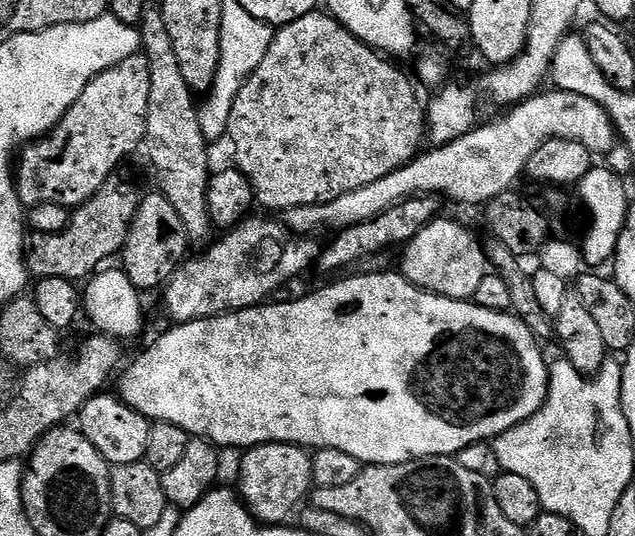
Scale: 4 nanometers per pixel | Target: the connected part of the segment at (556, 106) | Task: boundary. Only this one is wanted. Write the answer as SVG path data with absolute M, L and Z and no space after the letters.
M545 89L530 95L525 102L516 104L512 110L502 115L505 115L502 119L486 127L474 126L472 131L460 135L455 141L442 143L429 149L433 151L426 150L418 154L410 163L387 177L347 192L337 200L288 208L284 212L284 226L288 230L290 227L299 237L311 237L315 231L344 233L361 223L372 223L406 199L424 195L454 199L457 203L484 205L504 191L514 190L516 183L513 182L520 177L521 171L523 175L528 168L531 153L535 153L535 149L539 149L539 145L546 139L568 139L570 143L583 145L590 155L600 157L615 138L615 126L609 114L598 103L579 93Z

